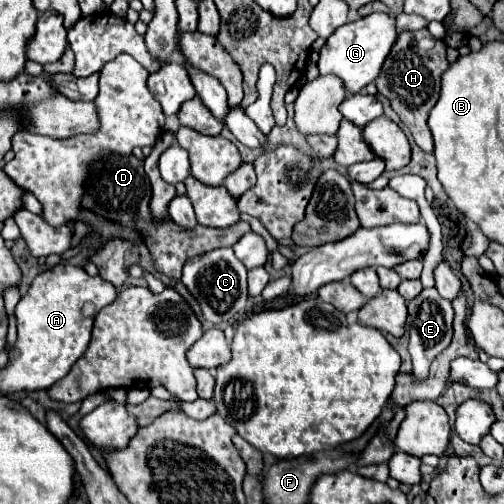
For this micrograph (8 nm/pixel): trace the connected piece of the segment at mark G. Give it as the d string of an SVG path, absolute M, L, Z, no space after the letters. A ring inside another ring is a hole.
M374 12L364 18L358 18L354 22L348 22L340 26L326 42L326 46L320 50L318 70L320 74L334 74L344 80L344 86L348 92L356 94L370 82L374 82L384 66L384 58L388 56L388 50L396 44L398 30L396 30L396 16Z

